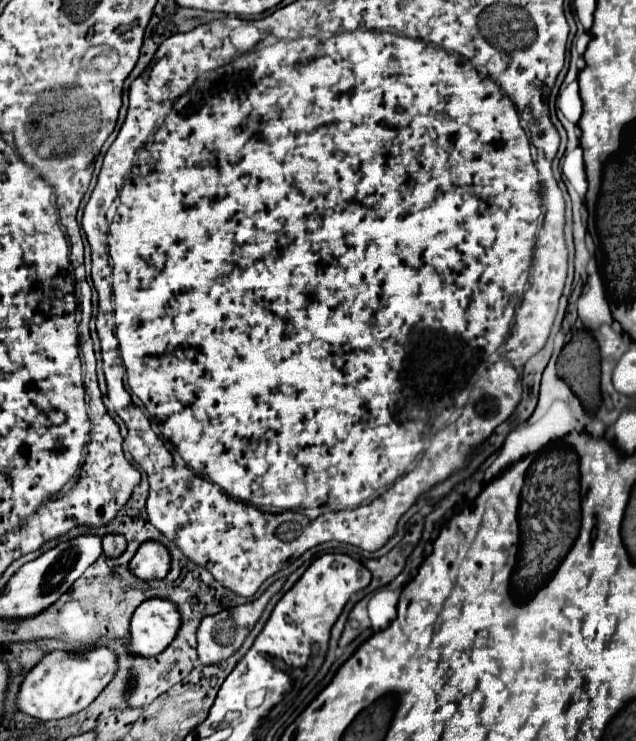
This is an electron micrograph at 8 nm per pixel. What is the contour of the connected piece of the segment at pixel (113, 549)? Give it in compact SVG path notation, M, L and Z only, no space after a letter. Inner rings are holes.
M107 534L103 538L103 544L105 544L105 556L109 556L109 558L117 558L127 548L125 536L121 536L121 534Z

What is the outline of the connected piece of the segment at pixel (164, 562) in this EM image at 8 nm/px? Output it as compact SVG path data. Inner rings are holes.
M147 542L131 560L131 572L141 580L167 576L171 568L171 554L161 542Z

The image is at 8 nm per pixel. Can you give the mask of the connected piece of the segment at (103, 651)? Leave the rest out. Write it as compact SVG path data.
M101 646L91 650L89 654L75 654L65 650L53 650L41 658L41 662L27 674L19 694L17 704L19 710L39 718L39 720L57 720L73 716L85 710L115 678L117 672L117 656L113 650Z

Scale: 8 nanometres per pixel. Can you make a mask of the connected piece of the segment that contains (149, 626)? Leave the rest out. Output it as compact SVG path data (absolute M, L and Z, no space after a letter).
M161 598L145 600L131 618L129 652L145 658L157 656L171 644L171 638L179 632L179 624L181 616L175 604Z

